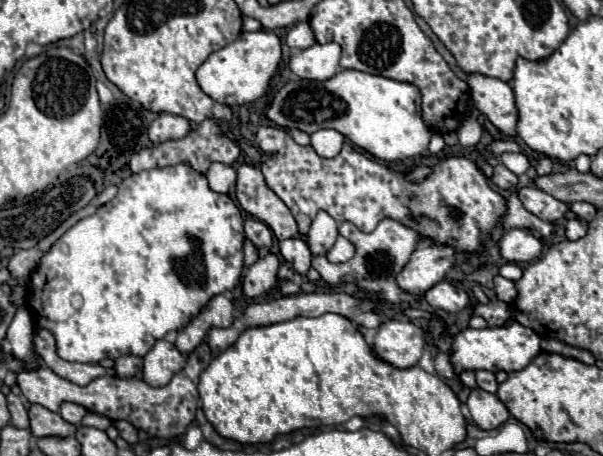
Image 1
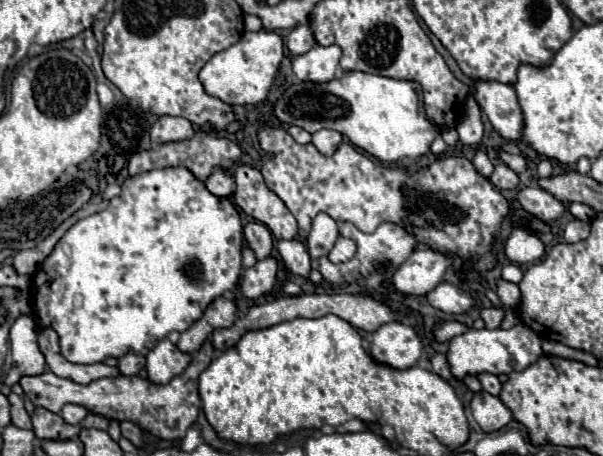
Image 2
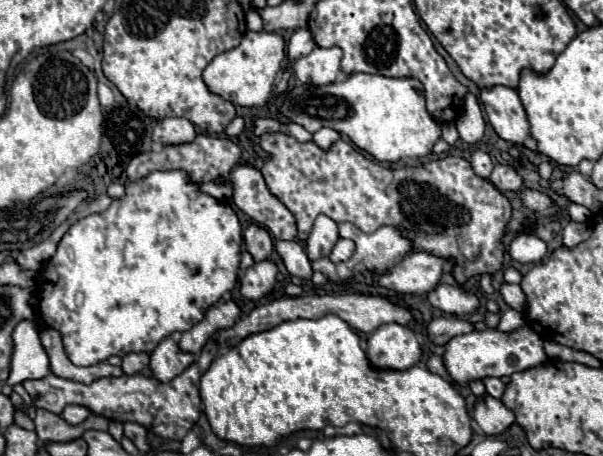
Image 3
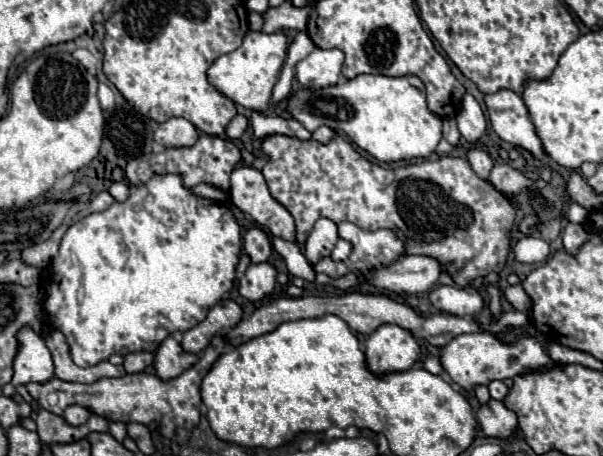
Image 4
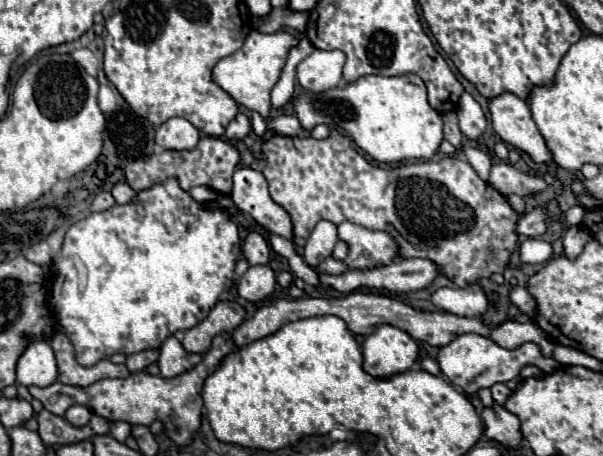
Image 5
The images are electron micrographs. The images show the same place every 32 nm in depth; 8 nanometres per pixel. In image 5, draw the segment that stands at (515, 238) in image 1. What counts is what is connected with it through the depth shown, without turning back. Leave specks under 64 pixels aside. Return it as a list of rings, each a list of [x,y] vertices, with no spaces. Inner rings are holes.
[[[528,238],[518,244],[518,256],[526,264],[544,264],[552,258],[552,250],[544,250],[542,238]]]

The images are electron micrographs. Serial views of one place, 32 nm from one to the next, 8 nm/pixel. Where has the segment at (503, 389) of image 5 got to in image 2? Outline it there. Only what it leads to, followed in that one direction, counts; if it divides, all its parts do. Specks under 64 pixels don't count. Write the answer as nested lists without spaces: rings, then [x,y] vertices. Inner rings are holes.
[[[478,374],[478,380],[480,380],[480,384],[482,384],[482,388],[488,392],[488,394],[492,394],[492,396],[498,396],[500,394],[500,380],[494,376],[494,374]]]

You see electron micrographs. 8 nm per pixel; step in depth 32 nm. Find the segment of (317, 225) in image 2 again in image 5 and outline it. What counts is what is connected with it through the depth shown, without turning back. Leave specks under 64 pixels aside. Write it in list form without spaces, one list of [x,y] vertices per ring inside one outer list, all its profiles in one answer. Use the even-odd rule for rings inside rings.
[[[320,220],[312,234],[308,236],[308,242],[304,246],[304,260],[316,268],[324,258],[328,258],[338,242],[336,226],[328,220]]]

